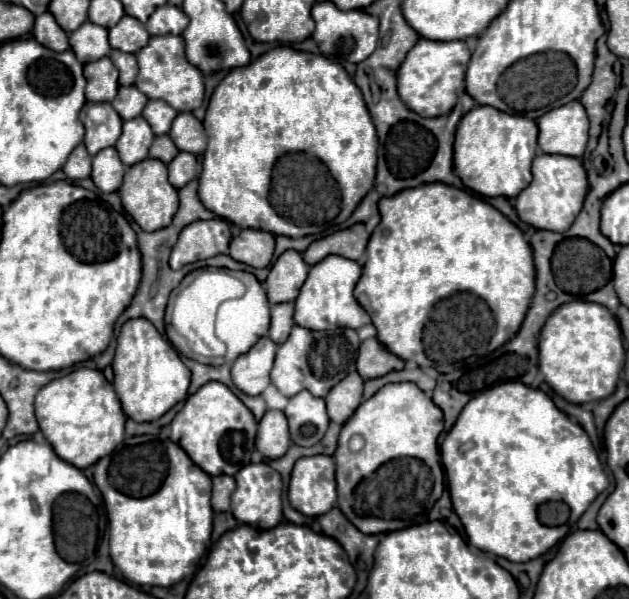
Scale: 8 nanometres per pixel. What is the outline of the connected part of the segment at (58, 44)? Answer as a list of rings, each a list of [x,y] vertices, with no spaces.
[[[44,12],[36,18],[34,24],[34,38],[38,42],[42,42],[42,46],[50,48],[50,50],[58,50],[64,52],[68,50],[68,34],[54,22],[54,16],[50,12]]]

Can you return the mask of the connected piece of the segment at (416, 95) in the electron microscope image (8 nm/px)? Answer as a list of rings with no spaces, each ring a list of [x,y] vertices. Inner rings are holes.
[[[420,38],[408,52],[404,64],[398,68],[398,94],[402,102],[424,118],[444,116],[456,104],[456,90],[464,82],[466,66],[470,62],[470,50],[462,40],[434,42]]]

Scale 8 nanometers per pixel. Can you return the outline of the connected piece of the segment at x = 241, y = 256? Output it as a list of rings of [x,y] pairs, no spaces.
[[[246,228],[230,242],[230,256],[252,268],[266,268],[272,262],[274,246],[274,234]]]

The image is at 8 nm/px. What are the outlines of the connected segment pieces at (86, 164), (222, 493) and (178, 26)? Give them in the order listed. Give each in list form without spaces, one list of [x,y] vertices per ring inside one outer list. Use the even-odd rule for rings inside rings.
[[[78,144],[70,158],[66,160],[64,164],[64,174],[70,178],[70,180],[82,180],[82,178],[88,178],[90,176],[90,162],[92,162],[92,156],[86,152],[86,146],[84,144]]]
[[[214,476],[212,478],[212,510],[214,512],[228,512],[230,510],[230,496],[236,488],[232,476]]]
[[[170,4],[160,6],[146,22],[146,30],[150,32],[150,36],[160,36],[160,34],[178,36],[184,32],[186,26],[188,26],[186,14],[182,14],[182,10],[178,6],[170,6]]]

